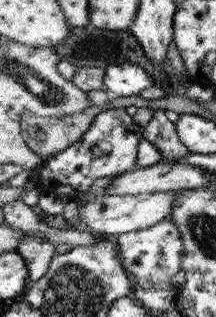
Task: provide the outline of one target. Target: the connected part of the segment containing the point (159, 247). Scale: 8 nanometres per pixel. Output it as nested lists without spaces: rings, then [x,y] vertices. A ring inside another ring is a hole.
[[[162,221],[149,229],[140,229],[131,233],[122,233],[115,238],[119,243],[119,255],[128,274],[135,284],[152,289],[176,289],[174,277],[183,270],[185,247],[181,232],[171,221]]]

